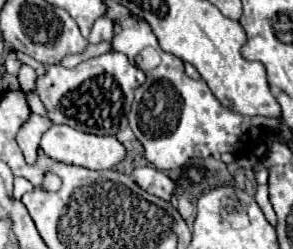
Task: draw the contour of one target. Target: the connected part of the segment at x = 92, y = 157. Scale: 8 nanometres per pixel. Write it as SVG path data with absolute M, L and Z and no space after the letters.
M51 126L43 134L39 146L45 152L45 156L49 156L55 162L75 164L75 166L83 166L83 168L89 168L89 170L109 170L125 158L125 148L115 136L85 134L85 132L79 132L71 126Z

